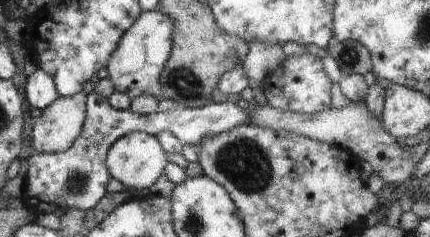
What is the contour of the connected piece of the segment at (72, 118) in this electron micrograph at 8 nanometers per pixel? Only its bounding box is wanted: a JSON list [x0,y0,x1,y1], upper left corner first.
[28,89,86,153]

